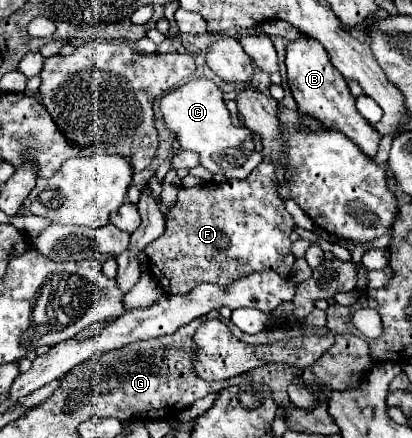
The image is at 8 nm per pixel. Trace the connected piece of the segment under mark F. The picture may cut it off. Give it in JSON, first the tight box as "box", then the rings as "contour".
{"box":[144,161,296,293],"contour":[[[270,161],[260,163],[246,181],[226,183],[204,183],[192,189],[180,187],[176,193],[176,203],[166,211],[166,231],[154,243],[150,243],[144,253],[150,259],[154,277],[170,289],[170,293],[188,293],[200,283],[228,285],[240,277],[254,271],[276,271],[280,277],[290,277],[296,257],[290,251],[290,233],[294,231],[294,219],[284,207],[276,193],[276,167]]]}

